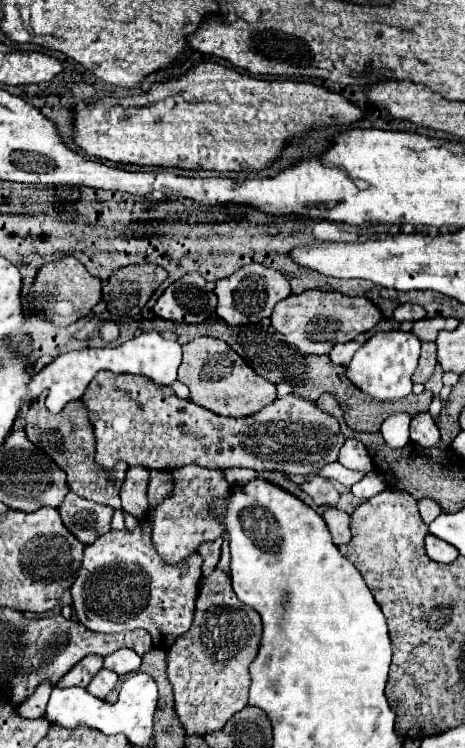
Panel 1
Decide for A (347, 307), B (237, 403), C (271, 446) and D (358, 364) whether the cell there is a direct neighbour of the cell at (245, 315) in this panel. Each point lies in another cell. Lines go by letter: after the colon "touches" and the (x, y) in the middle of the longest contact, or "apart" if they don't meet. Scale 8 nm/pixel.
A: touches (278, 302)
B: apart
C: apart
D: apart

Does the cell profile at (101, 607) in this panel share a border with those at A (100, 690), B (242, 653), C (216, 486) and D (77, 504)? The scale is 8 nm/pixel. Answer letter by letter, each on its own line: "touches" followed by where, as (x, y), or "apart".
A: apart
B: touches (192, 619)
C: touches (157, 550)
D: touches (97, 538)

